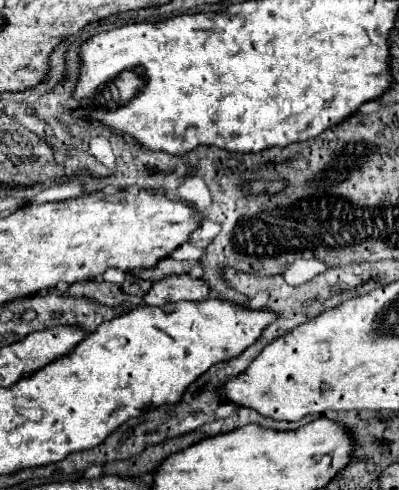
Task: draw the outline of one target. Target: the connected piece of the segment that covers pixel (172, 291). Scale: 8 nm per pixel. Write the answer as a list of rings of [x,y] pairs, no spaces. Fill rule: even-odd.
[[[172,274],[152,284],[144,294],[144,304],[162,306],[180,300],[206,300],[210,294],[208,284],[200,278],[190,278],[188,274]]]

